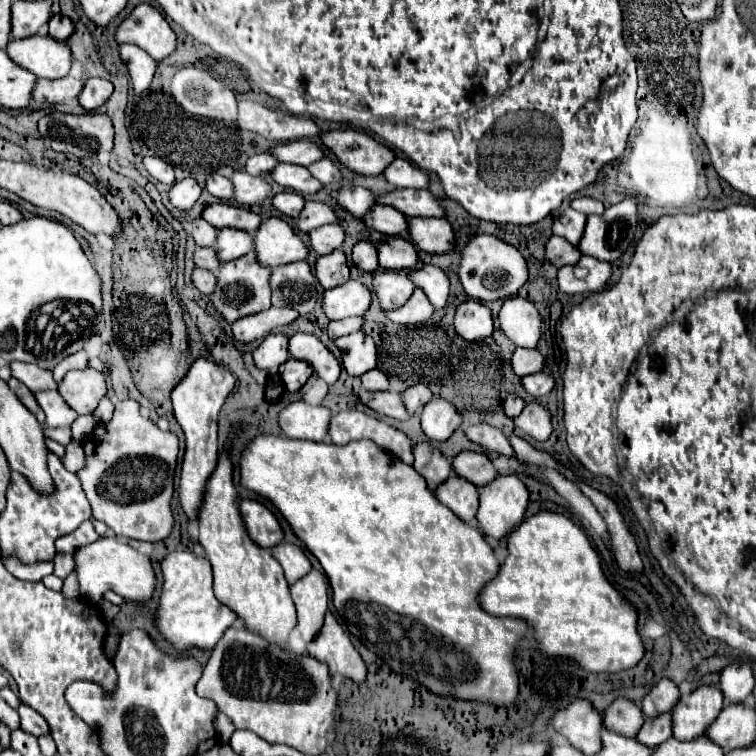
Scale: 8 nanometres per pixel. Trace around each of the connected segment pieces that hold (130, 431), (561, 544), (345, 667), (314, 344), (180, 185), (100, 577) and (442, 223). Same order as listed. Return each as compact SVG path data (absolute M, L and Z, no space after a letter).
M122 401L114 417L98 423L82 443L86 465L76 475L92 507L92 519L106 523L118 537L138 541L164 541L174 525L170 499L174 493L174 469L178 437L160 431L154 421L138 413L136 401Z
M542 511L520 523L508 537L508 557L498 575L480 589L480 607L496 617L524 619L538 641L536 651L548 657L568 657L590 673L620 673L644 657L636 609L602 575L600 559L586 533L560 513Z
M330 611L326 613L324 625L316 639L308 643L308 653L320 663L326 663L330 675L338 673L356 683L362 683L366 679L366 665L360 653L354 649L348 635L336 623Z
M310 333L292 335L288 339L288 353L298 361L306 361L314 369L314 373L328 385L336 383L340 375L340 365L318 337Z
M182 179L178 183L174 183L168 191L168 201L172 207L180 209L180 211L188 211L194 207L194 203L200 197L200 185L194 179Z
M104 537L76 549L74 569L76 569L80 593L90 603L98 603L108 589L112 589L114 593L122 595L128 601L146 601L152 597L154 587L156 587L156 577L154 577L150 557L138 553L130 545L114 537Z
M408 217L410 241L426 253L446 253L454 249L454 231L444 217Z

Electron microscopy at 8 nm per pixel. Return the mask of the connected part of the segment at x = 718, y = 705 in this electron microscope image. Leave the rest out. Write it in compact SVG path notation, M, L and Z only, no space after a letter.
M712 685L698 687L686 699L680 697L672 709L672 737L678 741L700 737L722 711L722 705L724 697L720 689Z

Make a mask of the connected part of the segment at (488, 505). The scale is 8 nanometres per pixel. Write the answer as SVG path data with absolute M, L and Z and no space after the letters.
M496 477L480 487L480 507L476 513L480 531L488 537L502 539L522 519L528 507L528 489L514 477Z

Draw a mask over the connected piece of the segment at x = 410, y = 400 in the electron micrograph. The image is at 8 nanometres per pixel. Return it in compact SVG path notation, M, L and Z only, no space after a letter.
M420 383L420 385L408 387L402 397L404 397L404 405L406 405L408 413L416 413L420 407L424 407L432 399L432 393L428 391L428 387L424 387Z

